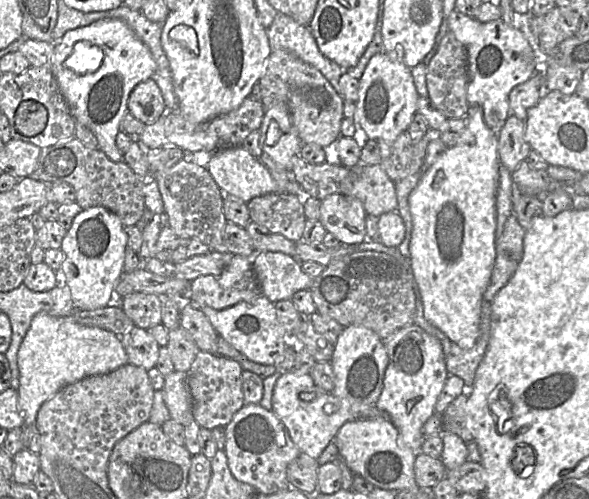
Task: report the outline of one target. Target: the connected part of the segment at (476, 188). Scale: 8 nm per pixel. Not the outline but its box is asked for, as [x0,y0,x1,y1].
[409,105,499,349]

